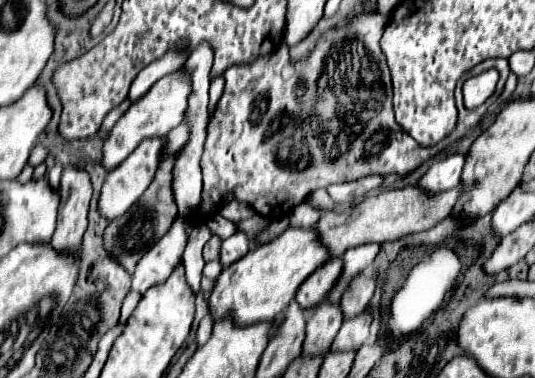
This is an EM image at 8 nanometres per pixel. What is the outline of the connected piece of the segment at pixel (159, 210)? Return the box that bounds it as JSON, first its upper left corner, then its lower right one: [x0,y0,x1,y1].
[104,153,178,273]

